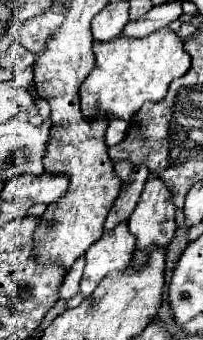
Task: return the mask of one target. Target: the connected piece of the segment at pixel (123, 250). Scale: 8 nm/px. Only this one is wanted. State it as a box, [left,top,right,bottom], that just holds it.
[80,226,134,300]

